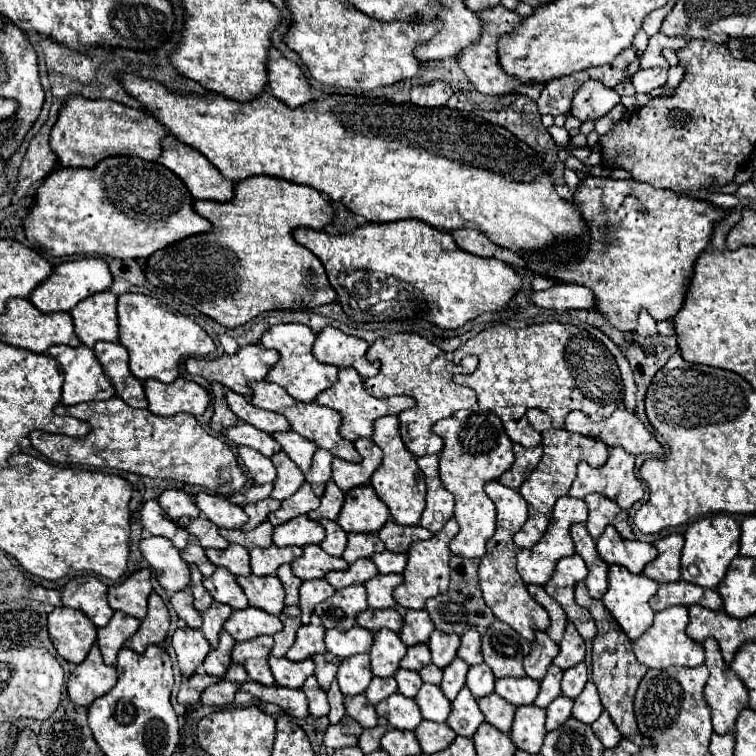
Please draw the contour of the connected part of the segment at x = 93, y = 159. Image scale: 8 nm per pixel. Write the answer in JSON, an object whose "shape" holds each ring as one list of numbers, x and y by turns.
{"shape":[[72,96,64,102,58,122,52,128,50,134,50,146,56,152,62,166,72,168,94,168,98,162,102,162,106,156,138,156,142,160,158,160,162,154,162,138,168,134,166,126,162,126,154,116,148,116,144,110,134,110,128,106,122,106,114,100,86,100,82,96]]}

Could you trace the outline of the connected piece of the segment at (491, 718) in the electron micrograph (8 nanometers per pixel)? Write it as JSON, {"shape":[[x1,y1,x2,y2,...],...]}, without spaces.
{"shape":[[496,692,486,698,480,698,478,706,480,706,482,714,486,716,486,722,490,722,492,726,496,726,498,730,502,730,506,734,510,732,512,722,514,722,514,714,516,714,514,706,506,704,506,700,502,700]]}

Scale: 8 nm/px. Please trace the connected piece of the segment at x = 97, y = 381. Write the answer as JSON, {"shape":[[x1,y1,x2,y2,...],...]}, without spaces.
{"shape":[[52,346,48,350,64,368,64,390,62,404,82,404,90,400,108,400,116,396,114,384,110,384,98,358,86,346]]}

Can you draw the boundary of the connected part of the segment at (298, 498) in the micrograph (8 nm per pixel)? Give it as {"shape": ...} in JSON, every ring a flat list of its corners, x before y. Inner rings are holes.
{"shape":[[304,482,294,496,286,498,282,502,282,506,268,516,268,522,272,522,272,526,280,526,280,524,288,522,290,518,296,518,296,516,308,514,310,510,316,510,318,504,320,504,320,498,312,492,310,484]]}

